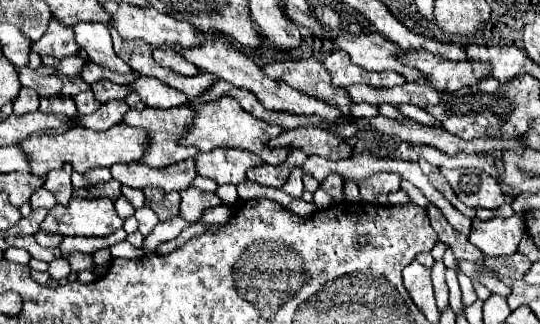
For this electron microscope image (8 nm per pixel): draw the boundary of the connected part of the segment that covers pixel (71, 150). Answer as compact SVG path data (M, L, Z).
M117 123L105 131L91 131L85 127L69 127L65 133L29 135L23 143L19 143L19 149L27 155L31 175L45 177L51 169L63 167L63 163L71 163L77 173L83 173L83 171L95 169L95 167L111 167L115 163L131 163L131 161L139 159L145 145L147 145L147 133L143 129Z

